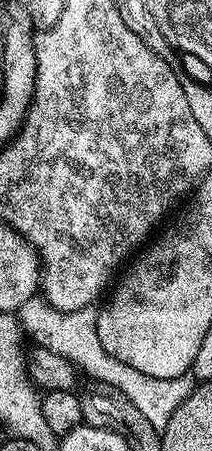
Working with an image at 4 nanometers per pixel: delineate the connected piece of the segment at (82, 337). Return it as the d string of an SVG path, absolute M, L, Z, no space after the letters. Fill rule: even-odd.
M35 295L28 303L24 303L24 307L18 309L16 321L21 332L25 336L27 333L34 340L33 344L37 348L52 351L52 355L60 355L69 365L74 366L79 374L87 373L91 377L89 379L91 382L116 387L116 391L128 395L132 407L136 407L136 411L140 411L140 415L144 415L144 419L148 419L148 423L152 423L152 427L156 427L159 431L168 427L168 419L172 419L172 411L176 411L176 407L180 407L180 403L184 403L184 399L188 399L188 395L192 395L196 384L193 376L187 375L176 379L152 379L152 375L144 375L144 371L136 371L136 367L128 367L117 361L112 355L108 355L108 351L104 351L104 343L100 343L97 312L60 313L46 305L41 296Z

